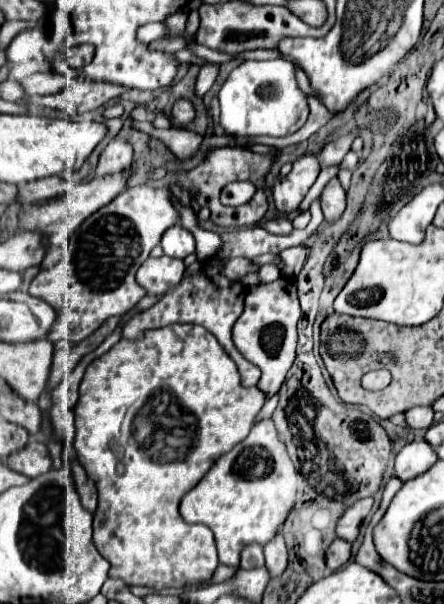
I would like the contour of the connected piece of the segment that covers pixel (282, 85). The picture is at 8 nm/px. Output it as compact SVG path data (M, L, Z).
M285 59L245 61L235 67L219 91L221 127L233 135L285 137L299 131L309 115L309 105L295 81L293 65Z

